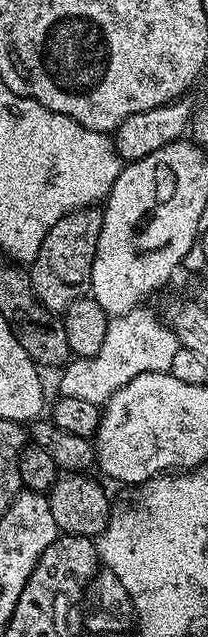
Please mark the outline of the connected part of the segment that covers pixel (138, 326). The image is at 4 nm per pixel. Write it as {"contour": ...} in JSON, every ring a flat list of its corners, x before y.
{"contour":[[138,307,134,309,134,311,128,311,124,315,118,315,111,317,108,321,106,328,105,341,102,342,102,347,96,356,81,356,75,357,70,360,68,364,65,365,65,368,61,371,62,378,58,384,58,392,60,396,70,397,70,398,79,398,85,399,86,402,94,402,98,405,104,405,108,402,109,398,111,398,114,393,117,392,118,389,121,389,122,386,126,385,126,383,132,381,135,377,138,377,142,373,158,373,158,372,167,372,171,371,172,364,174,362,174,356,176,356,178,349,182,346,179,338,176,333,172,331,171,327,164,321,164,323,160,322,159,318,150,310,146,310,145,307]]}

